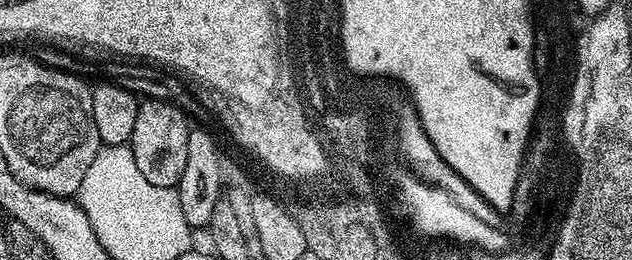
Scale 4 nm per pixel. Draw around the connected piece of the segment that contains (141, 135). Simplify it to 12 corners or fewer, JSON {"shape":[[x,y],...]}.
{"shape":[[143,99],[128,146],[152,186],[177,189],[191,121]]}

